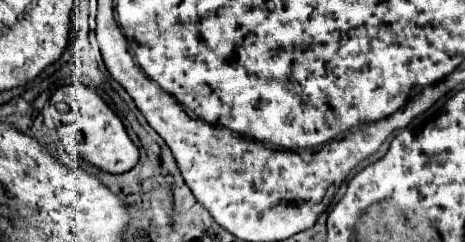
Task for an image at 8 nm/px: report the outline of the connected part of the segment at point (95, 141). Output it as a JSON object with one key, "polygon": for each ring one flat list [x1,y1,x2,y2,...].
{"polygon":[[75,81,71,85,59,87,51,95,49,103,51,103,51,117,53,117,55,125,75,123,83,129,85,141,81,145,81,153,89,163,93,163,95,167,109,171,109,173,125,173,137,165,137,161,139,161,137,145,127,135,127,131,125,131,121,119,115,115,115,111,101,99,101,95,95,89,85,87,83,83]]}

